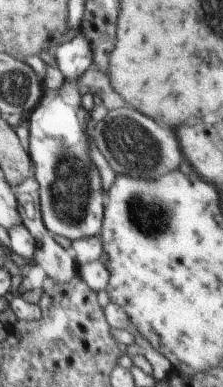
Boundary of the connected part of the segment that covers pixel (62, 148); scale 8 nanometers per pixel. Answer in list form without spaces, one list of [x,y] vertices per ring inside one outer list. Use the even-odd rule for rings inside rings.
[[[78,33],[72,41],[56,44],[56,65],[64,76],[64,84],[57,91],[45,88],[28,119],[31,160],[35,181],[39,186],[41,219],[46,230],[70,242],[92,238],[100,234],[104,212],[101,177],[90,157],[87,123],[91,113],[82,107],[78,79],[93,65],[91,41]]]

